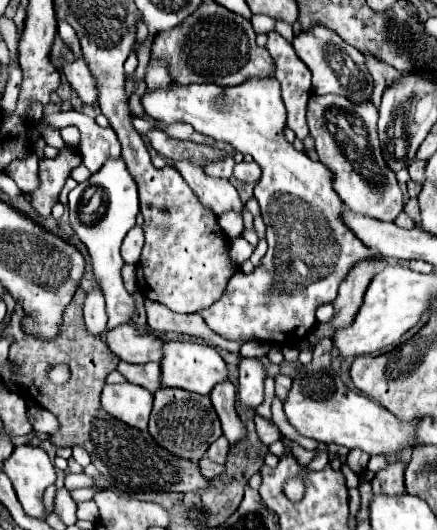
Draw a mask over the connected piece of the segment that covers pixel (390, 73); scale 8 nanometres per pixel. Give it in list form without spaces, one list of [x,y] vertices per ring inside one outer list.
[[[364,54],[364,58],[366,58],[366,68],[370,70],[370,74],[372,74],[372,78],[374,78],[372,102],[374,102],[374,106],[380,106],[380,98],[382,98],[384,88],[386,88],[390,82],[394,82],[394,78],[398,78],[400,72],[398,72],[394,66],[382,62],[380,58],[376,58],[376,56],[372,56],[372,54]]]

